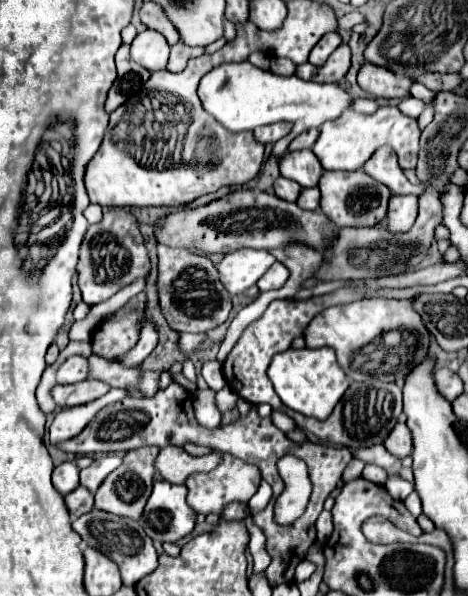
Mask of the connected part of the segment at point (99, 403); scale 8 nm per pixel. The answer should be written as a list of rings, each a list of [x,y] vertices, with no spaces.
[[[110,389],[110,393],[96,399],[94,403],[70,407],[70,409],[60,409],[50,425],[50,443],[58,445],[62,441],[76,437],[102,407],[120,401],[124,395],[126,395],[126,389]]]

